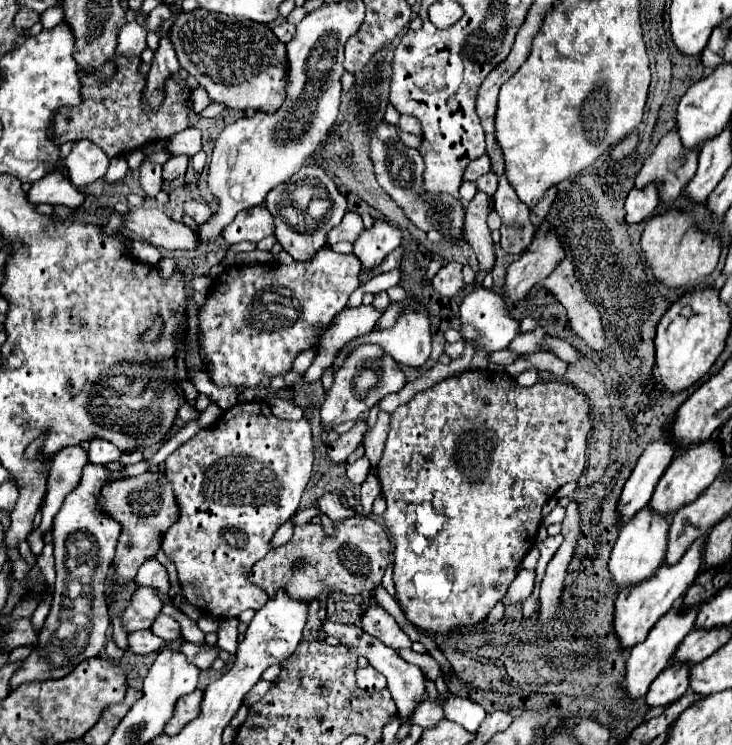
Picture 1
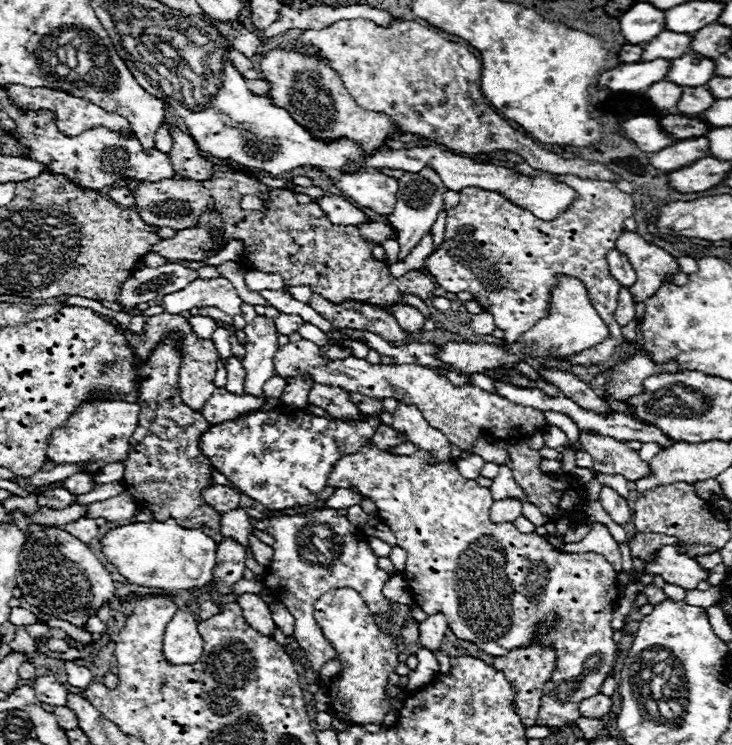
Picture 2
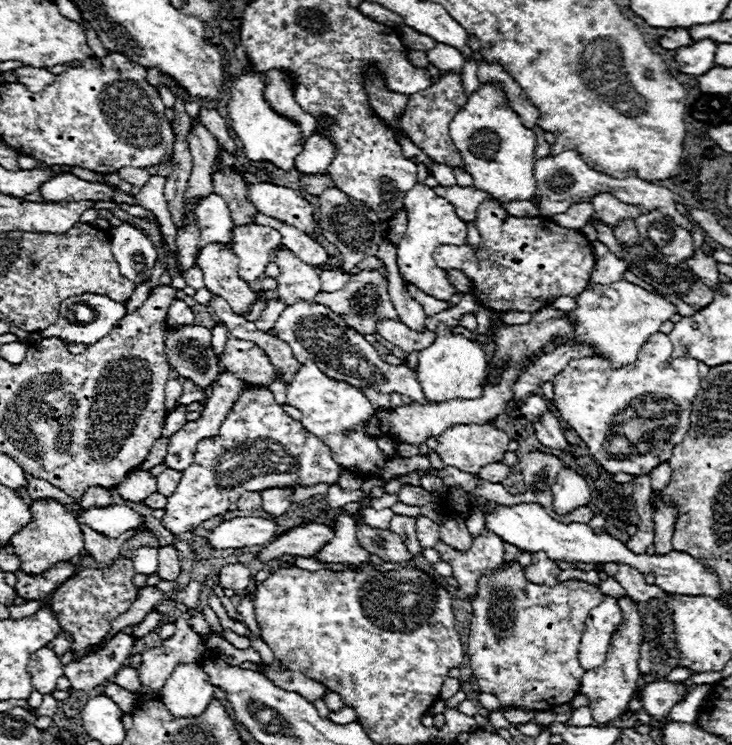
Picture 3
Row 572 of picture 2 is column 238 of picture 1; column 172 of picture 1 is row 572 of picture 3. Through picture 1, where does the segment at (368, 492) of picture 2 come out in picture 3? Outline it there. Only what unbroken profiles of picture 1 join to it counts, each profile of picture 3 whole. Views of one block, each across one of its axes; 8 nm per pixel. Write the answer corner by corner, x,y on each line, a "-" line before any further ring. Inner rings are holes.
482,528
480,536
472,536
472,546
466,552
454,550
438,540
434,550
452,566
452,576
458,580
458,598
472,600
478,592
480,576
498,570
504,564
504,544
506,542
488,528
-
536,552
532,558
532,564
526,568
526,580
530,580
532,584
544,584
544,586
556,586
558,574
562,572
562,568
550,560
546,554

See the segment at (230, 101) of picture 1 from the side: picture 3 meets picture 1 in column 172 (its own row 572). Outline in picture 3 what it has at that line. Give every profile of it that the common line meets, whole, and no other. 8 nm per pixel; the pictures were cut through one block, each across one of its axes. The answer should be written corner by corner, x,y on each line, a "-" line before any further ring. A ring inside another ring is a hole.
34,500
32,502
30,526
16,532
10,538
10,546
20,560
20,570
26,574
44,574
58,562
68,562
84,550
84,538
78,520
56,500

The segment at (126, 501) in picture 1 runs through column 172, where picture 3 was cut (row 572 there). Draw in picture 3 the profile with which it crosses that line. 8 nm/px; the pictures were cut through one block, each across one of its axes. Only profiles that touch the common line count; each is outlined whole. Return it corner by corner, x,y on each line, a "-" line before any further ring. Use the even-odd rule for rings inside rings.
516,562
502,566
494,574
486,574
478,582
478,594
472,600
472,620
468,636
468,656
474,674
474,684
480,692
494,694
502,706
526,710
552,710
570,702
582,680
582,666
578,662
578,644
584,632
588,612
602,602
602,592
582,580
566,580
554,588
530,584
524,578
524,568

